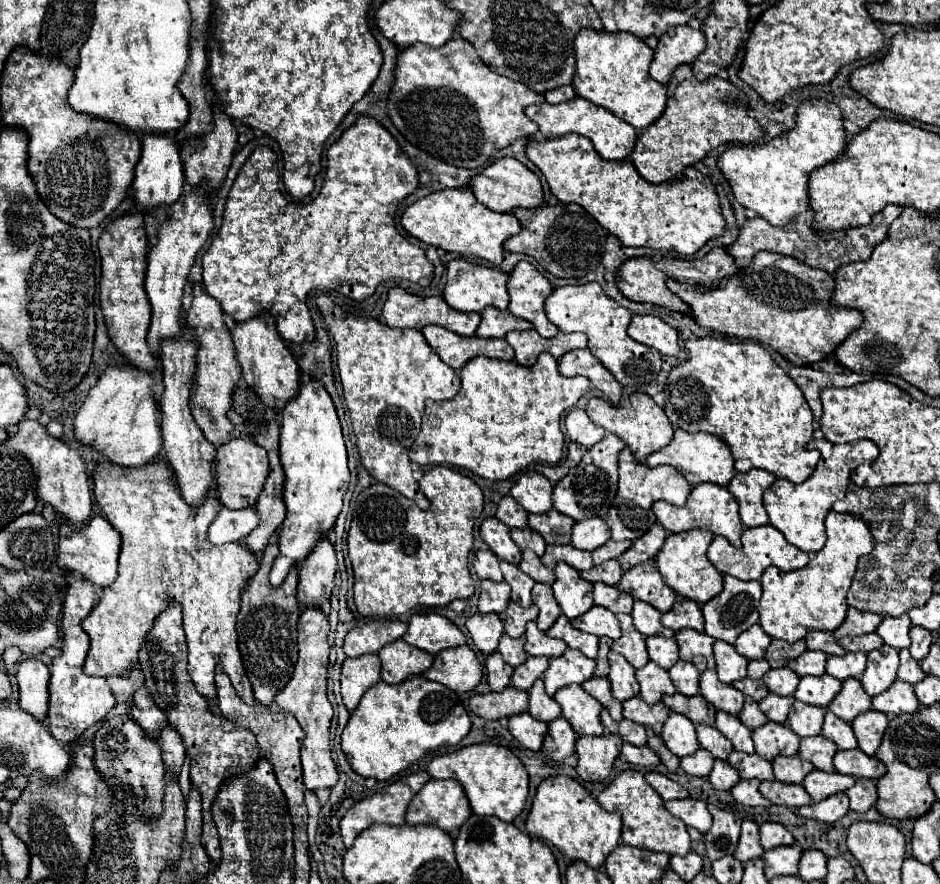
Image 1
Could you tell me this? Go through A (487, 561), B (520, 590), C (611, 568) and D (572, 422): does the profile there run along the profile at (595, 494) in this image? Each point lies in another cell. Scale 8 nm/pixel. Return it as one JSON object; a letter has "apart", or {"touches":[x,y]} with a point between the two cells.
{"A":"apart","B":"apart","C":"apart","D":{"touches":[597,442]}}

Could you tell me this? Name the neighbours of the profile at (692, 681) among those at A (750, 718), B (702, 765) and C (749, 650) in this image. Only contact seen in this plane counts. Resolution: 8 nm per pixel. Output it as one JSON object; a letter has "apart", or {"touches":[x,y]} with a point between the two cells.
{"A":"apart","B":"apart","C":"apart"}

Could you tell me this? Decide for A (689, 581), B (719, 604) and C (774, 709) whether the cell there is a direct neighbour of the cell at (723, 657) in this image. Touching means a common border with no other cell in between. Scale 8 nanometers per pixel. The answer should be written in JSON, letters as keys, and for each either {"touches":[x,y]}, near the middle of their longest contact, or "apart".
{"A":"apart","B":{"touches":[725,641]},"C":"apart"}

